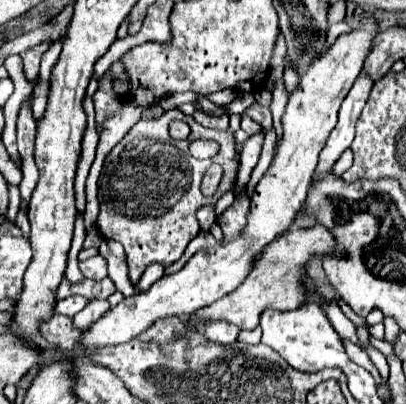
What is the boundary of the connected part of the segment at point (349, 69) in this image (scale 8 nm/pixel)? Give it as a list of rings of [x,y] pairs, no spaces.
[[[365,17],[351,33],[341,35],[327,51],[319,55],[319,59],[315,59],[309,65],[309,69],[301,77],[299,89],[293,91],[289,97],[283,115],[283,139],[279,143],[271,167],[267,169],[267,173],[263,175],[263,179],[259,181],[251,195],[251,209],[247,217],[247,229],[243,231],[243,235],[237,237],[235,241],[219,243],[211,249],[195,253],[181,271],[161,277],[145,293],[125,297],[117,307],[109,309],[103,317],[99,317],[95,323],[83,329],[79,337],[81,347],[85,345],[85,349],[101,349],[109,345],[127,343],[145,329],[149,329],[155,321],[195,313],[197,309],[215,303],[217,299],[231,293],[233,289],[237,289],[237,285],[243,283],[251,269],[255,253],[261,253],[261,249],[269,241],[273,241],[273,237],[287,231],[297,211],[301,209],[307,197],[313,171],[317,167],[317,157],[331,129],[337,123],[337,111],[341,107],[341,101],[349,93],[359,71],[363,69],[365,57],[369,55],[369,49],[373,47],[373,39],[377,35],[379,19]]]

